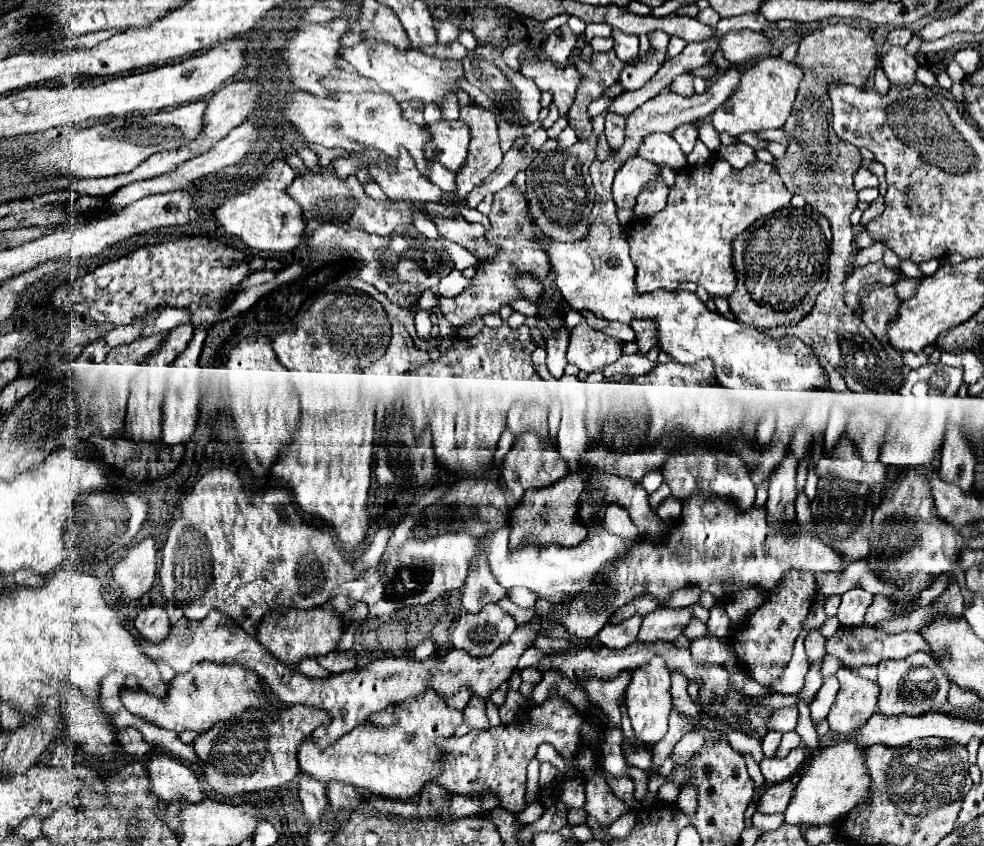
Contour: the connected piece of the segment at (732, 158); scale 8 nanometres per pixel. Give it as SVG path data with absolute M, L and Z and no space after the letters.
M736 142L736 144L730 144L730 146L720 146L716 150L716 156L726 160L736 170L744 168L748 162L754 162L754 158L756 158L754 148L750 148L748 144L742 144L742 142Z

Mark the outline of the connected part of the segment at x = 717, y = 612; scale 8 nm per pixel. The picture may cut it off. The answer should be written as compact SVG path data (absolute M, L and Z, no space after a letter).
M714 604L710 608L710 620L708 620L708 630L712 636L726 636L726 628L730 624L730 618L726 614L726 608L722 604Z

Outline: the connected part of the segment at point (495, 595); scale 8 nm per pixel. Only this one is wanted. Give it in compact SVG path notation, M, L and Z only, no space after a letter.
M486 552L478 554L472 558L472 564L468 568L468 578L464 586L464 596L462 604L466 612L478 612L482 610L488 602L498 602L506 596L508 592L496 582Z

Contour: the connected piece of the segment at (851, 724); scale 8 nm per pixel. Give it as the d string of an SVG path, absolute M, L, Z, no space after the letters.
M840 668L836 678L840 682L840 690L826 720L834 732L854 736L862 722L876 712L878 686L876 682L858 676L850 668Z

